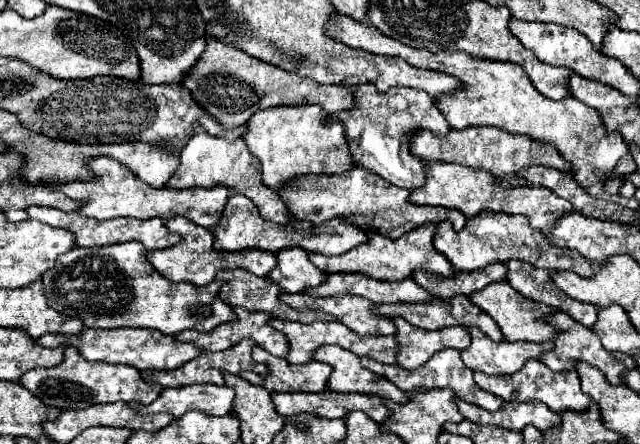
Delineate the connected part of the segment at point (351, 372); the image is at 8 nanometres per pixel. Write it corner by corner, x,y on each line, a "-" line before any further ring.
324,346
312,352
316,362
332,366
332,376
328,378
328,390
332,392
358,392
376,394
378,376
360,366
360,358
340,346

